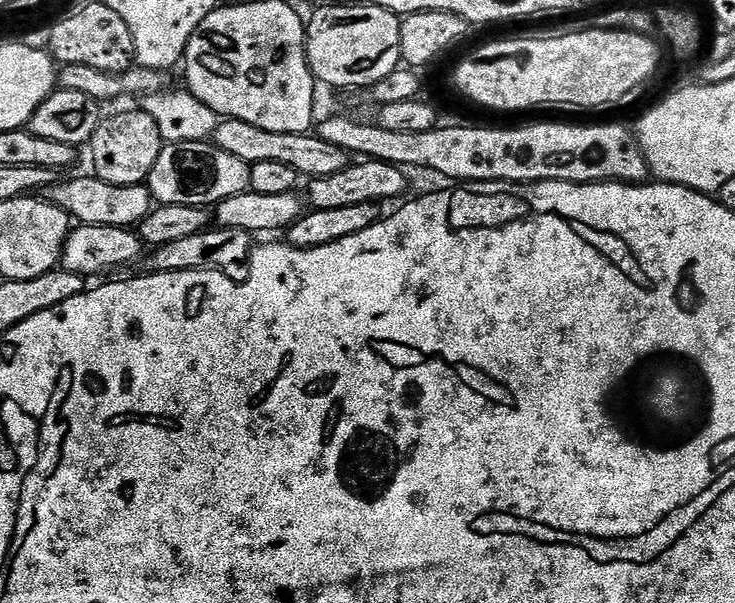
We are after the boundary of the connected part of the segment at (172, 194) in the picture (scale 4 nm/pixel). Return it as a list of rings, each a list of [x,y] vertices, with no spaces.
[[[199,140],[181,144],[165,143],[163,150],[158,154],[158,162],[154,162],[154,170],[150,170],[146,183],[152,192],[153,201],[161,204],[189,204],[202,208],[221,204],[226,198],[234,198],[234,194],[249,191],[251,169],[252,165],[242,162],[242,158],[226,154],[226,150],[216,147],[212,142]]]

